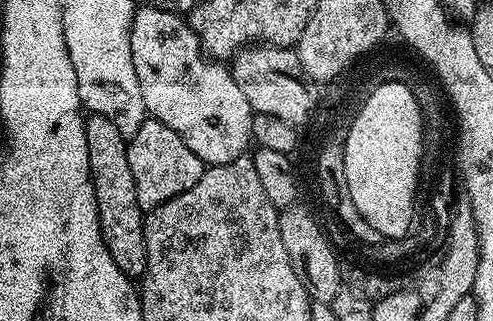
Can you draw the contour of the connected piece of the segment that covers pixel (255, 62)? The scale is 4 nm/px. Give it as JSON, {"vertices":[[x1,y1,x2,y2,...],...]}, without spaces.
{"vertices":[[252,44,243,47,230,59,229,69,233,80,237,82,237,88,241,88,241,93,245,95,245,100,249,100,252,111,265,116,277,116,280,120,285,120,285,124,295,127,298,122,304,123,303,118,307,117,309,107,309,95,304,90,302,82,299,81,299,56,294,49,285,46,265,46,262,44]]}

